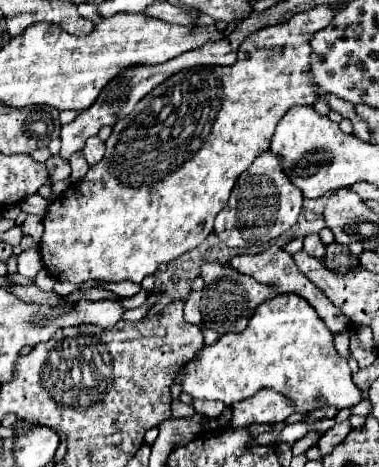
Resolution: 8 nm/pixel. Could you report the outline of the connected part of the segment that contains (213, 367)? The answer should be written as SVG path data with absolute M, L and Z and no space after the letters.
M280 293L270 301L262 303L244 331L226 333L218 343L204 347L200 353L200 359L186 363L180 369L178 377L182 379L182 391L186 391L190 397L216 399L216 401L222 401L224 405L234 405L242 399L248 399L260 387L274 387L276 391L282 391L282 395L294 399L294 403L302 413L312 411L318 395L322 395L328 405L336 405L338 409L346 409L362 401L360 389L352 383L348 361L340 357L334 347L332 331L318 317L312 305L304 297L294 293Z

